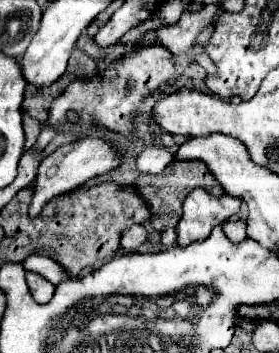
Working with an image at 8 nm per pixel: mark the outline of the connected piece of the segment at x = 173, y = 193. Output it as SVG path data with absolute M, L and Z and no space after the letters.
M173 161L171 165L165 167L163 173L159 175L139 175L133 181L133 187L137 189L137 193L141 193L143 199L147 199L149 209L151 209L151 225L157 231L165 231L169 227L175 227L179 223L181 217L181 205L185 201L185 197L197 189L203 187L205 191L209 191L215 197L221 197L225 191L223 187L217 183L217 179L209 173L209 169L201 163L201 161Z

